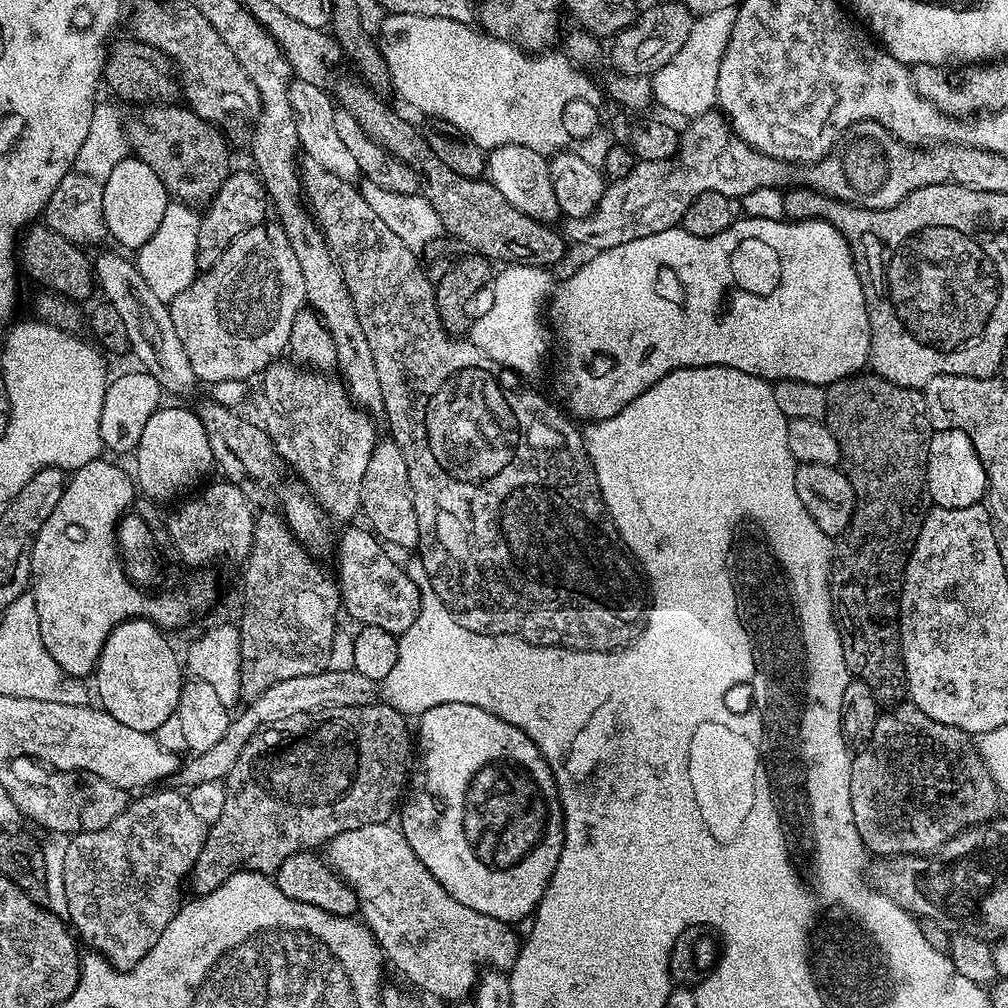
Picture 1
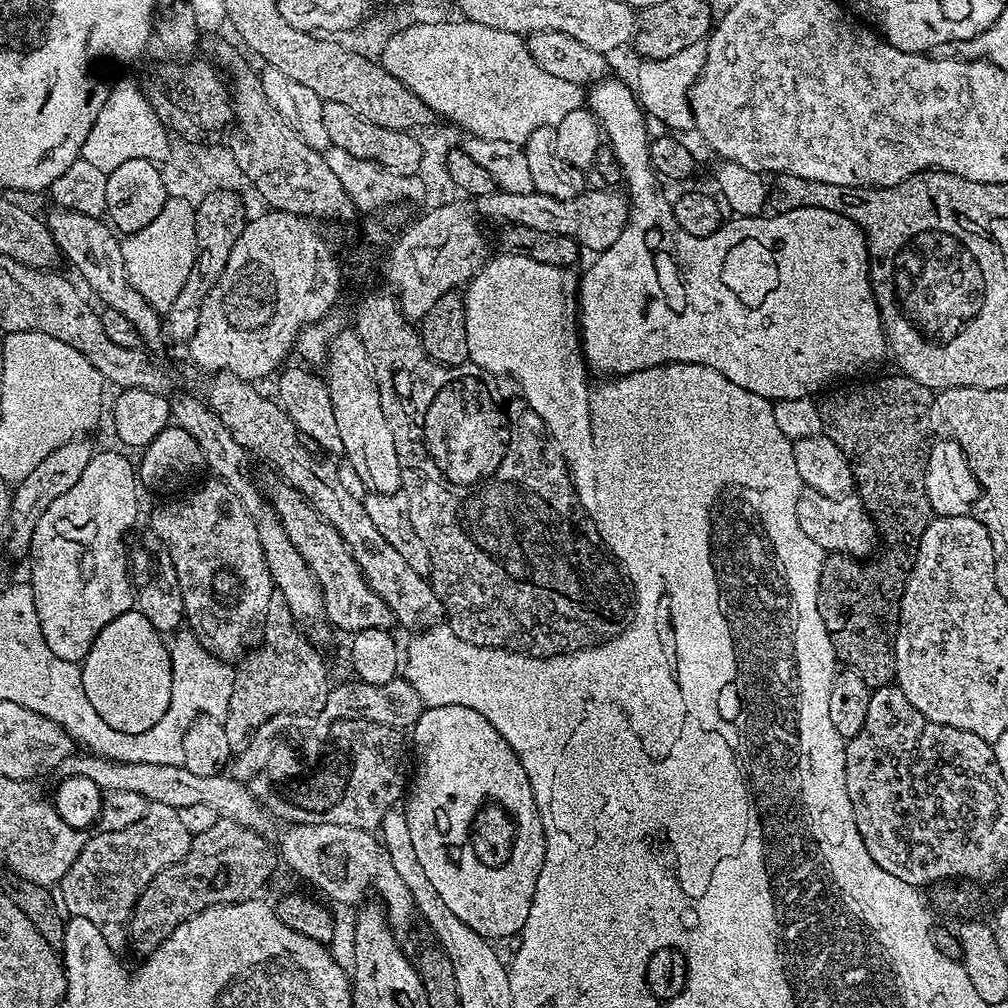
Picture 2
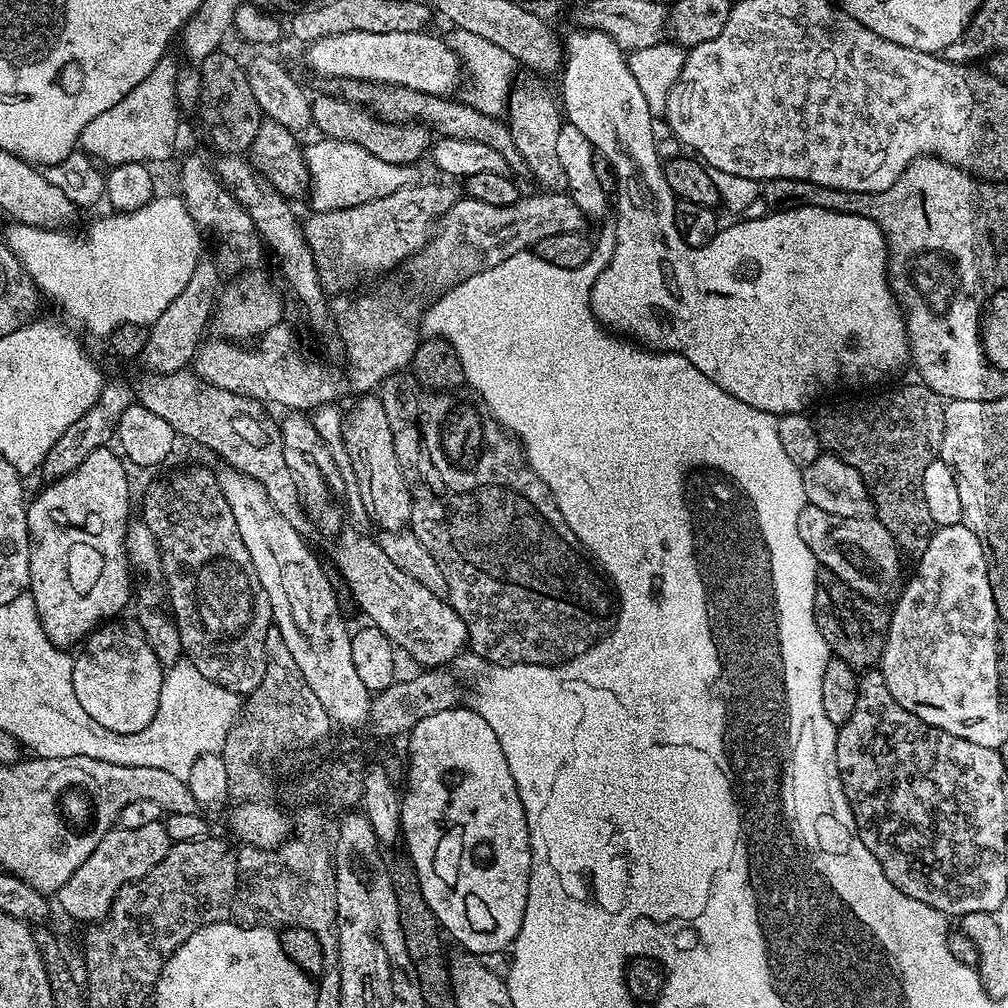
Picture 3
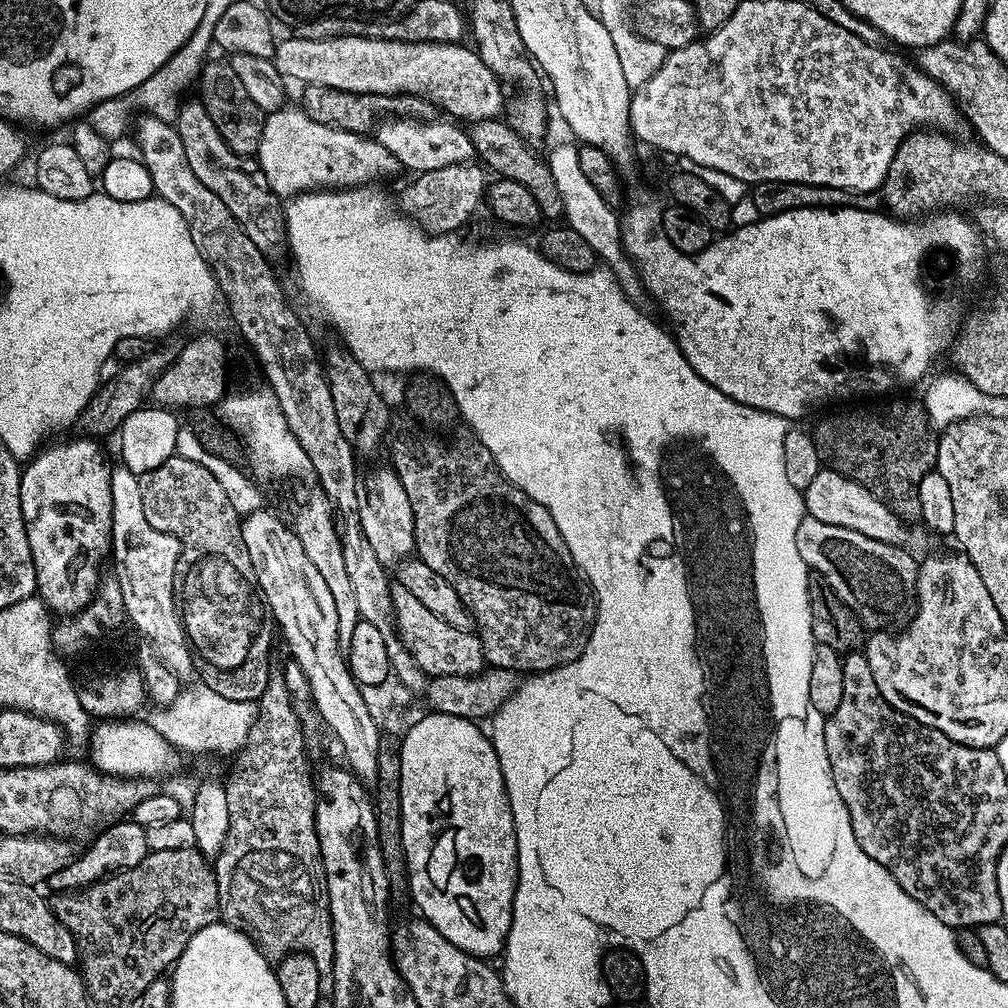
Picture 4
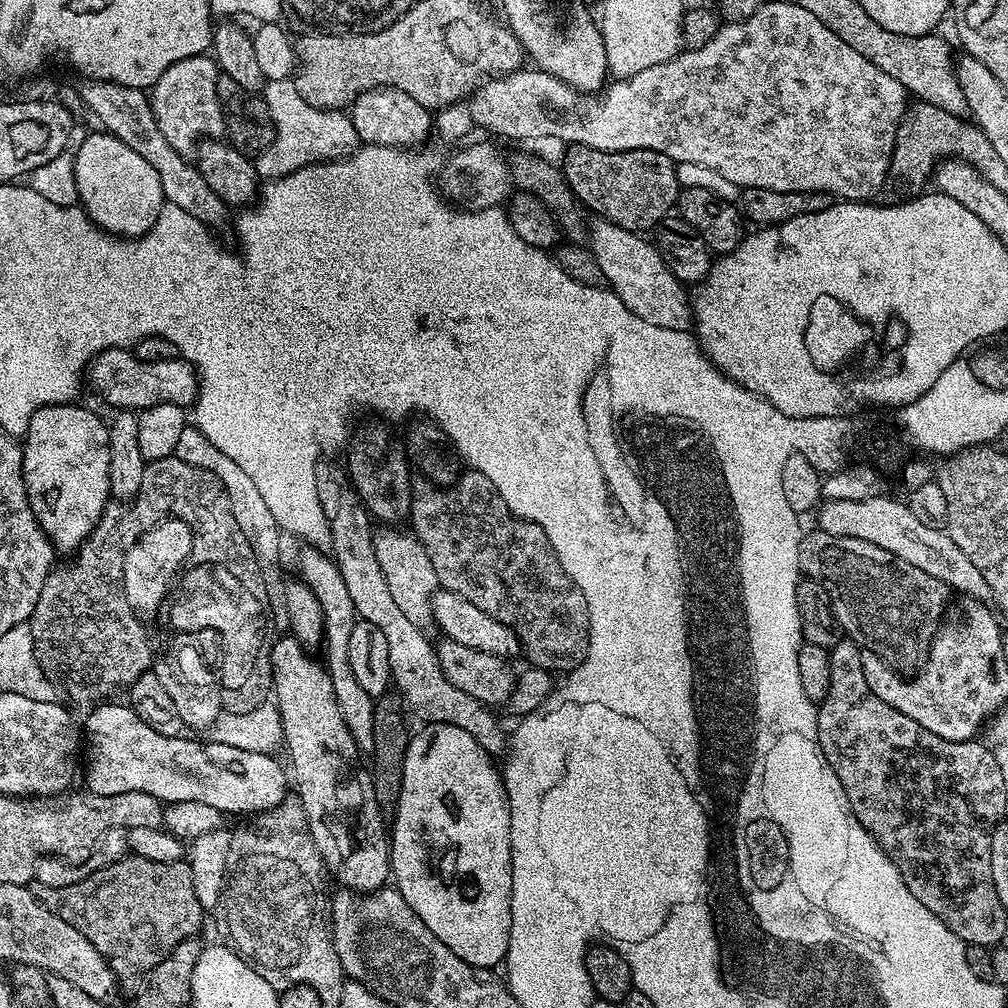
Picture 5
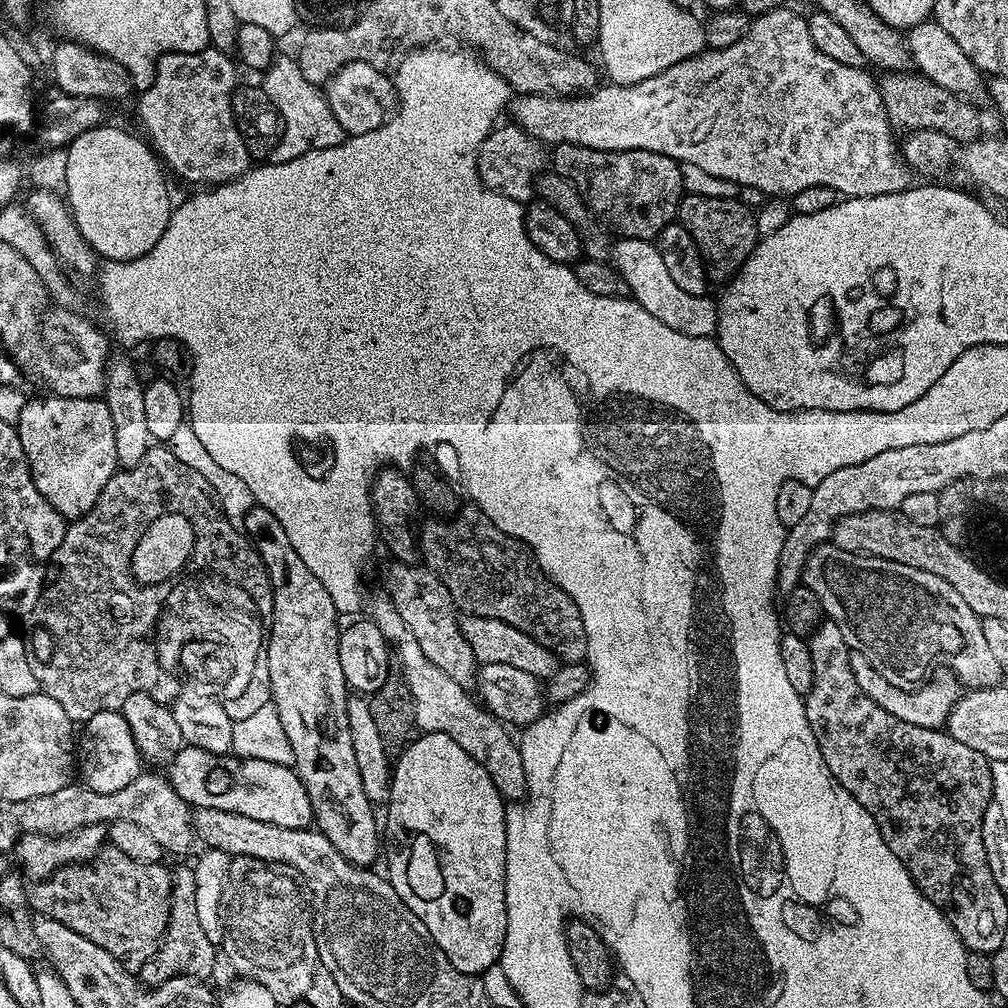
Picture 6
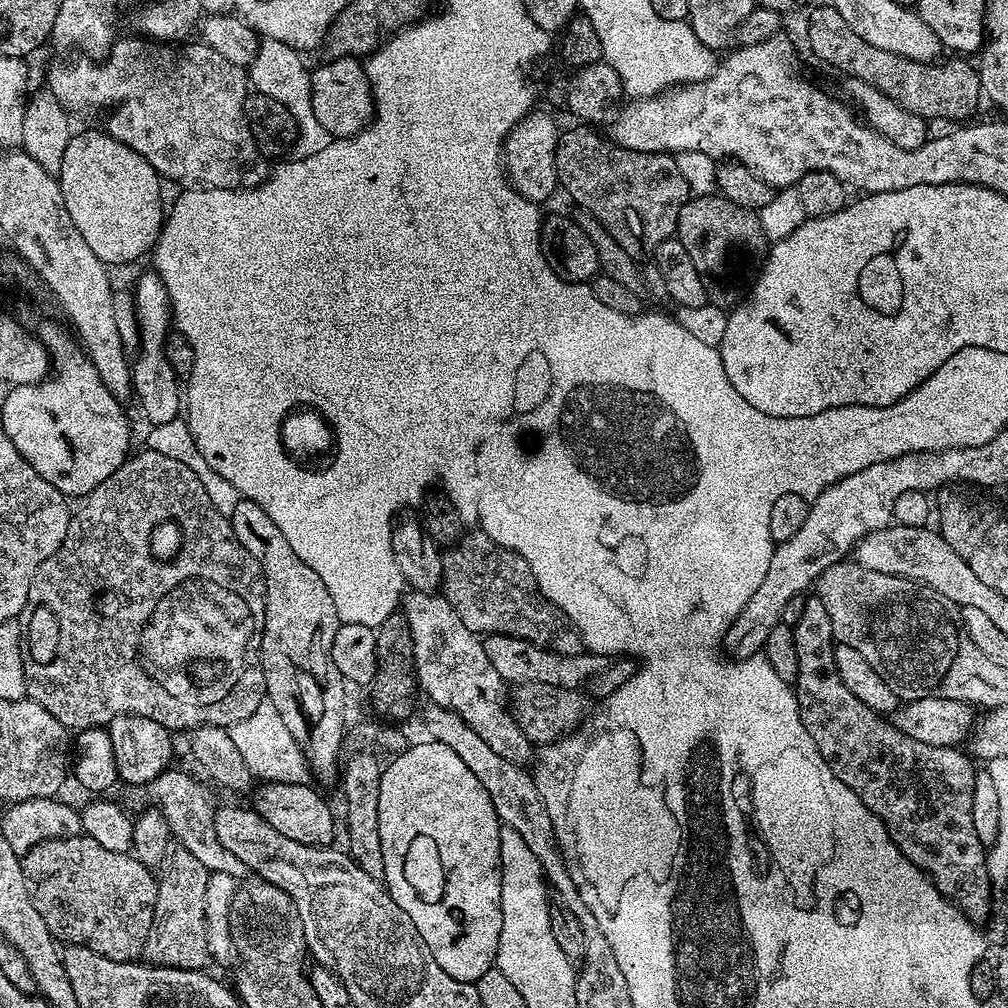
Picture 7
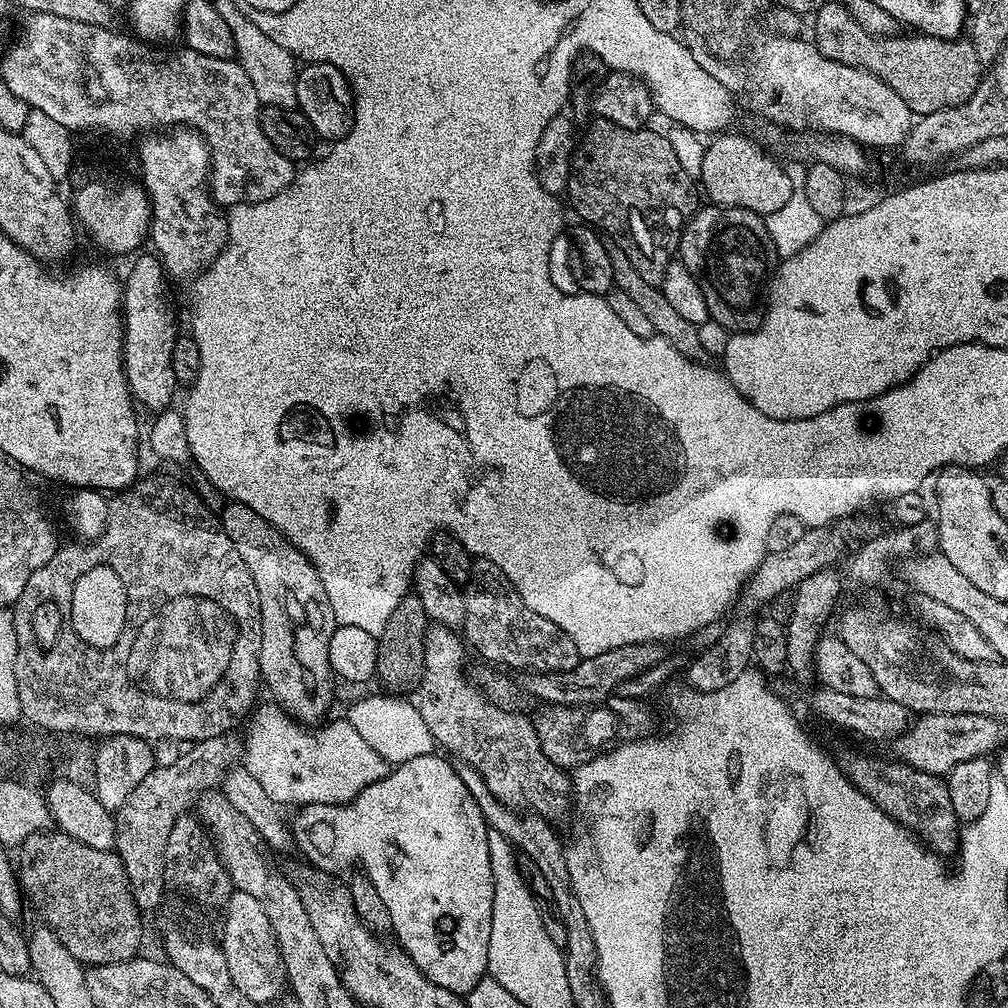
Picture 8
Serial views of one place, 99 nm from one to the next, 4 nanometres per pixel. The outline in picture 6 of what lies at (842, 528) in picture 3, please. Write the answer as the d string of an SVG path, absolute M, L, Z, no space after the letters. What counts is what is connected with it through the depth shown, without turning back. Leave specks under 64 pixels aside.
M825 542L808 555L802 584L818 594L825 617L842 630L842 638L846 638L849 648L864 655L866 662L870 662L870 666L874 666L874 670L878 670L890 686L910 692L925 683L937 670L947 670L961 685L974 690L997 687L1003 681L1000 679L1005 679L1006 673L990 651L986 634L982 634L983 619L974 614L974 610L966 606L962 594L958 594L950 582L938 578L938 574L930 574L914 566L902 566L902 562L890 562L886 558L850 554L850 550Z

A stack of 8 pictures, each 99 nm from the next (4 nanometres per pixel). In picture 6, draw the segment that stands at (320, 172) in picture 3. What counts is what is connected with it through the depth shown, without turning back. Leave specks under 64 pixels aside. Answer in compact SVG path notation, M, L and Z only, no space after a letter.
M277 55L264 69L262 79L264 92L273 106L280 111L280 118L284 121L284 133L281 134L280 141L272 147L271 163L290 162L315 148L338 146L344 141L346 133L342 126L338 126L338 118L334 118L330 110L327 95L322 94L317 85L311 84L302 76L296 58L291 55Z

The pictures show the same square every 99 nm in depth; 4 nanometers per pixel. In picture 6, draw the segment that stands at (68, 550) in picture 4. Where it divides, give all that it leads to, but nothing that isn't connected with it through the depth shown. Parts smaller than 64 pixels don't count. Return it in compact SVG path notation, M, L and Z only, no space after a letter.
M43 394L37 400L25 399L20 416L14 421L16 433L20 436L22 450L28 459L32 471L34 486L38 486L38 494L58 510L65 521L77 520L85 516L98 502L98 494L106 487L106 482L118 471L116 451L114 450L114 421L110 419L110 410L102 398L66 398Z

